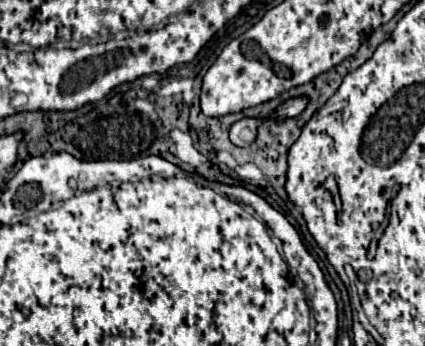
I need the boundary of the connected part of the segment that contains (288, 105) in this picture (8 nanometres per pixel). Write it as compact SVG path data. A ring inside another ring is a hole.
M291 98L287 102L283 102L283 118L293 118L293 116L299 116L305 106L307 106L307 98Z

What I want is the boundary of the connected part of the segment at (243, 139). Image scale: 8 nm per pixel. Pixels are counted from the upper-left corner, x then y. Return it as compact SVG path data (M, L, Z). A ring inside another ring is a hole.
M243 118L231 126L231 142L235 146L251 146L255 142L259 120L257 118Z

